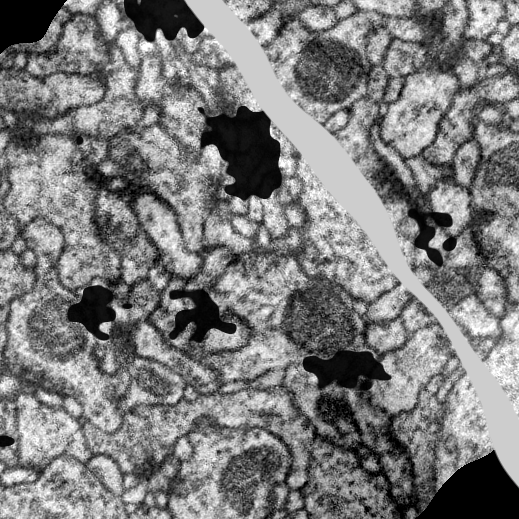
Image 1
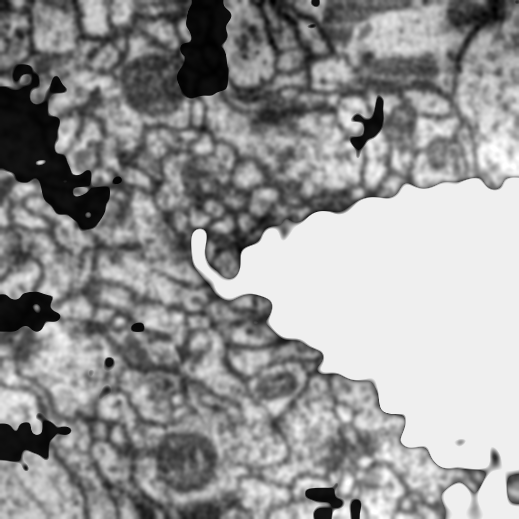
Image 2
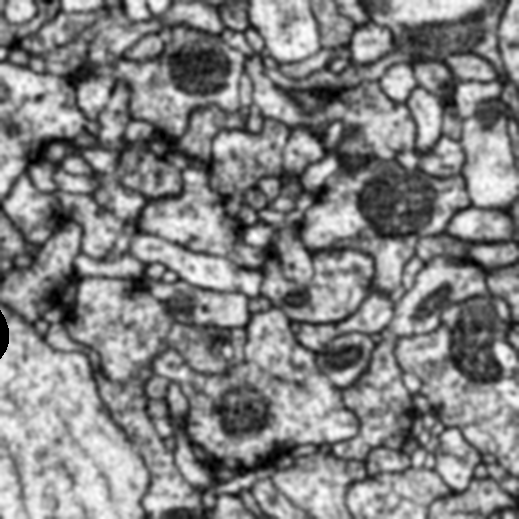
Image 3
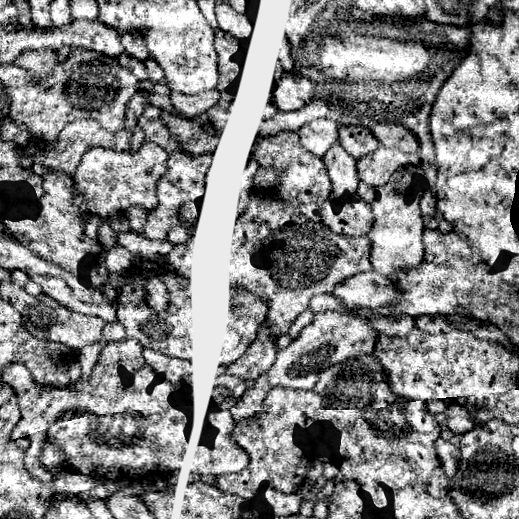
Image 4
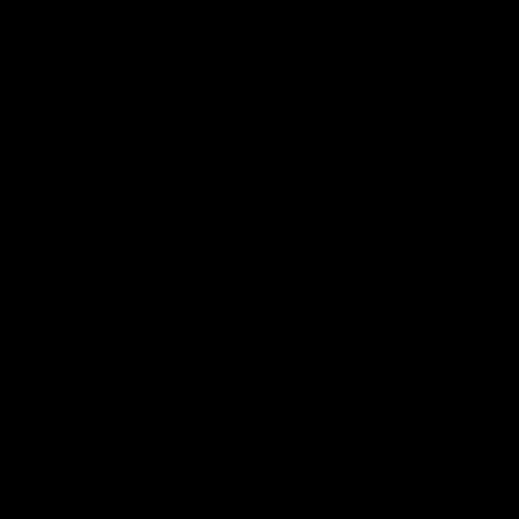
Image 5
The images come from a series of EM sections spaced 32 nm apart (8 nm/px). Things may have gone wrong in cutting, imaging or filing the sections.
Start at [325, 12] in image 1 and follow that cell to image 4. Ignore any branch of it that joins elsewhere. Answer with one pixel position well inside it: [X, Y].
[40, 61]

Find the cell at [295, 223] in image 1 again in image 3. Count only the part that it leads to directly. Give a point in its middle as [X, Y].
[303, 149]

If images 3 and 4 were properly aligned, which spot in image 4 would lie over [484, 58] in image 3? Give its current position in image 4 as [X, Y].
[413, 128]

